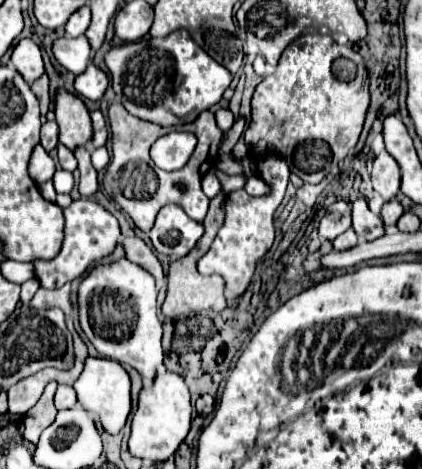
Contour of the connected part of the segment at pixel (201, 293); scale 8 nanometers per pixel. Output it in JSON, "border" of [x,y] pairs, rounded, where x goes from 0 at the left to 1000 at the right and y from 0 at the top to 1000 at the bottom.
{"border":[[[521,412],[498,429],[498,446],[493,458],[483,467],[483,501],[469,510],[469,522],[431,552],[412,557],[403,565],[398,578],[398,625],[393,625],[393,642],[384,650],[384,667],[393,676],[427,676],[427,672],[445,672],[445,667],[464,667],[464,663],[531,663],[536,659],[536,633],[531,633],[531,599],[517,586],[474,586],[464,574],[464,557],[493,535],[493,527],[502,522],[517,488],[531,480],[531,424],[536,416]]]}

